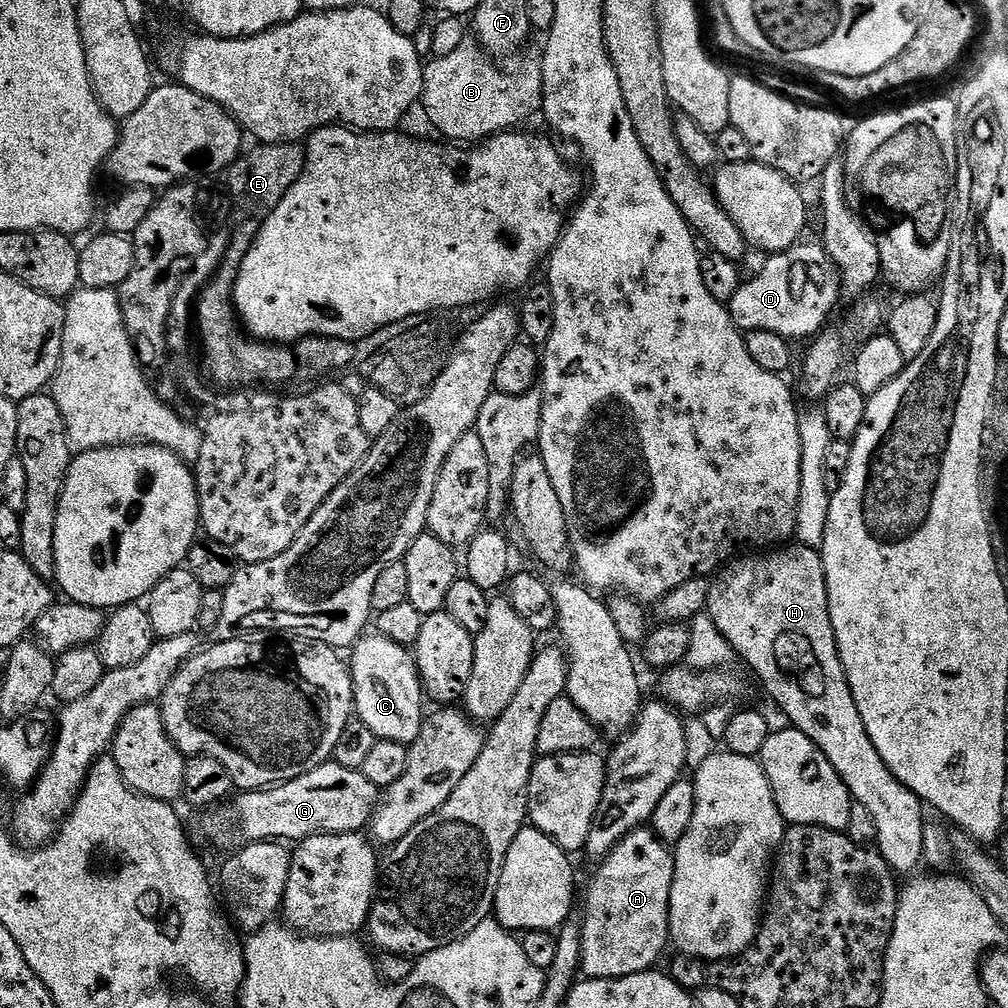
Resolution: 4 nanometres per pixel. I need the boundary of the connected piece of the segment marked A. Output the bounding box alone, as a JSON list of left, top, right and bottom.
[579,826,676,980]

